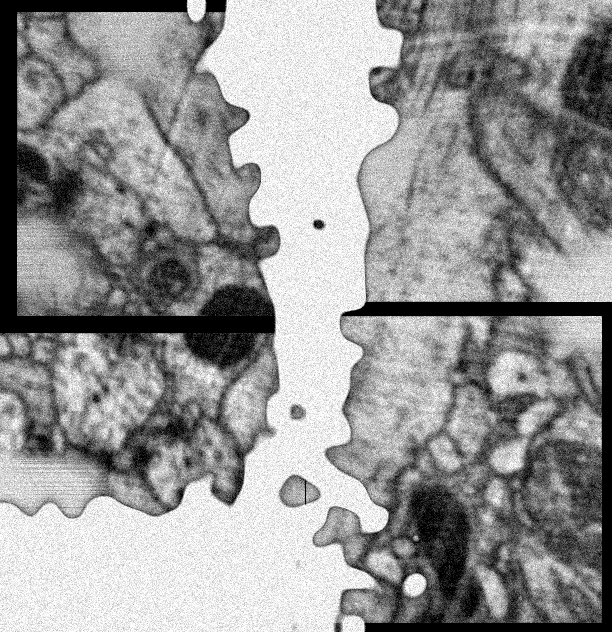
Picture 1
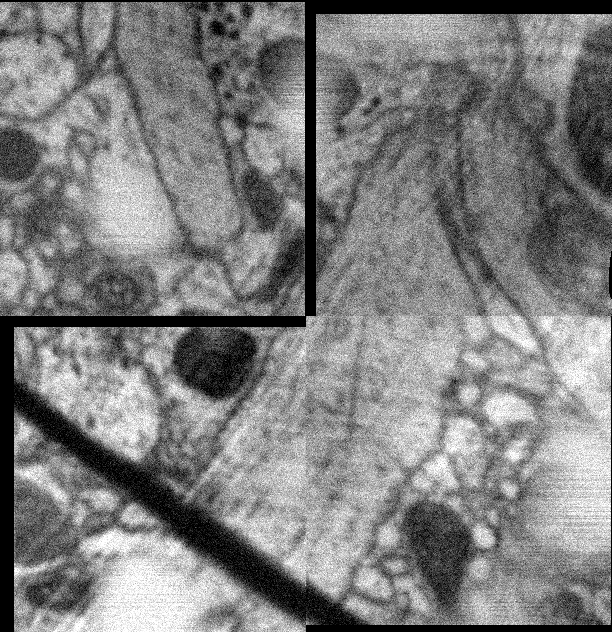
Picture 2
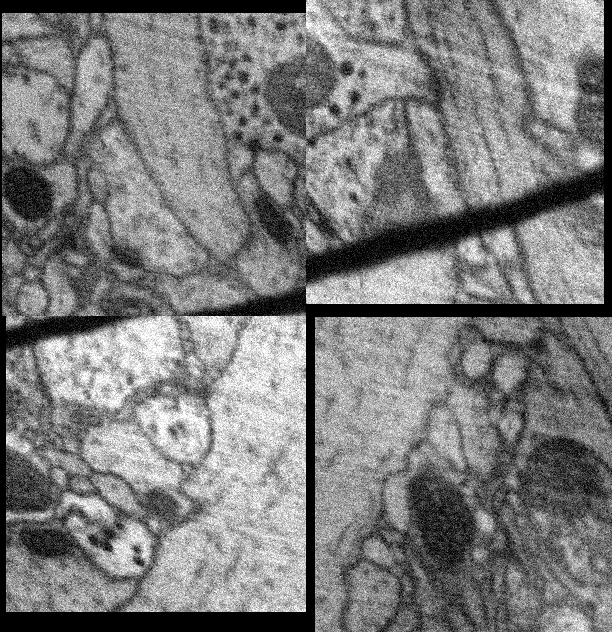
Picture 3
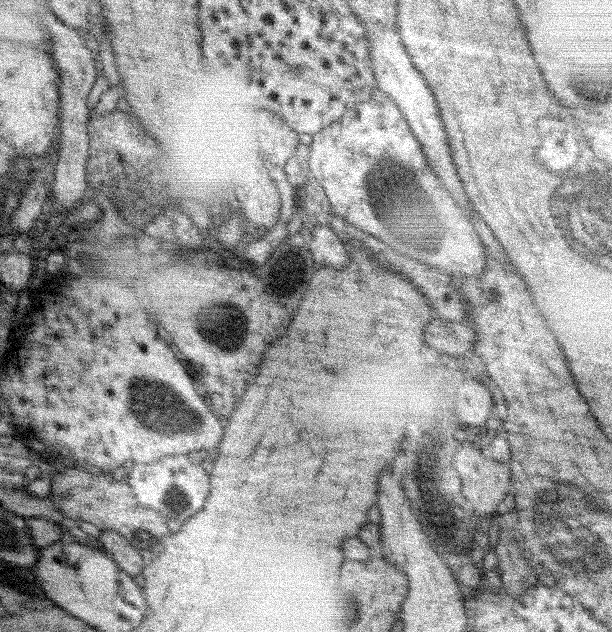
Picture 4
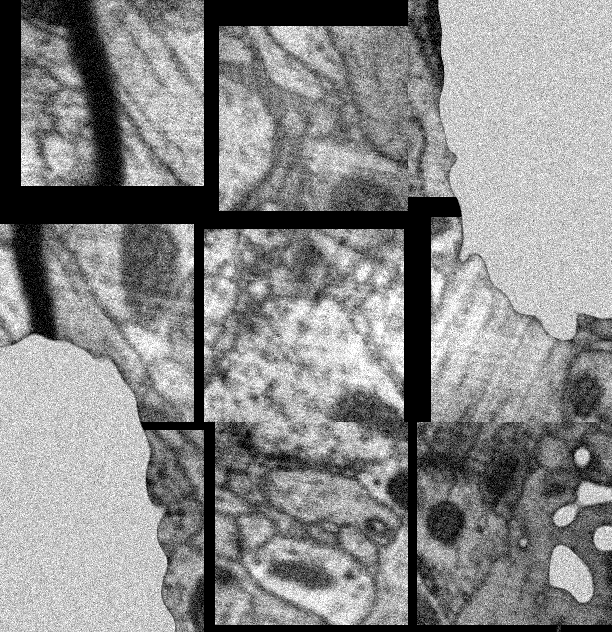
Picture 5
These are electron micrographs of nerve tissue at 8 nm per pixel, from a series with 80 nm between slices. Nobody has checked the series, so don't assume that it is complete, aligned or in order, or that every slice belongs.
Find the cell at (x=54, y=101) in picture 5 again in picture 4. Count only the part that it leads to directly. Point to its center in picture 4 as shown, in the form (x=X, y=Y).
(x=447, y=337)

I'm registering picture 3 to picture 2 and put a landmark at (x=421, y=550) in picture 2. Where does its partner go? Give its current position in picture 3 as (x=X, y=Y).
(x=424, y=529)

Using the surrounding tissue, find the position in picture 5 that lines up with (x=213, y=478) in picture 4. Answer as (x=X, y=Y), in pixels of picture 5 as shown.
(x=452, y=275)

